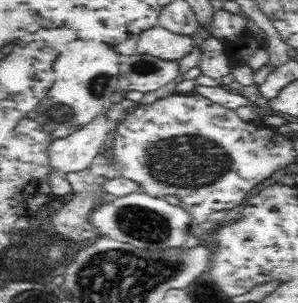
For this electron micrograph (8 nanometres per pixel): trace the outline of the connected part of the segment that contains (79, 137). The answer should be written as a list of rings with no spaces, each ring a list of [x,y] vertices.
[[[100,114],[77,131],[51,141],[45,147],[47,164],[54,172],[63,175],[85,169],[95,156],[102,153],[109,129],[110,122]]]

